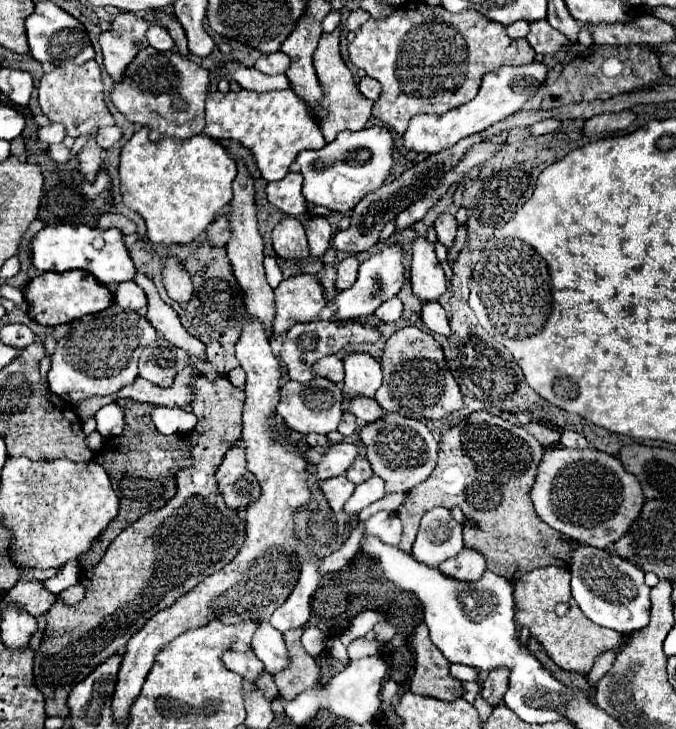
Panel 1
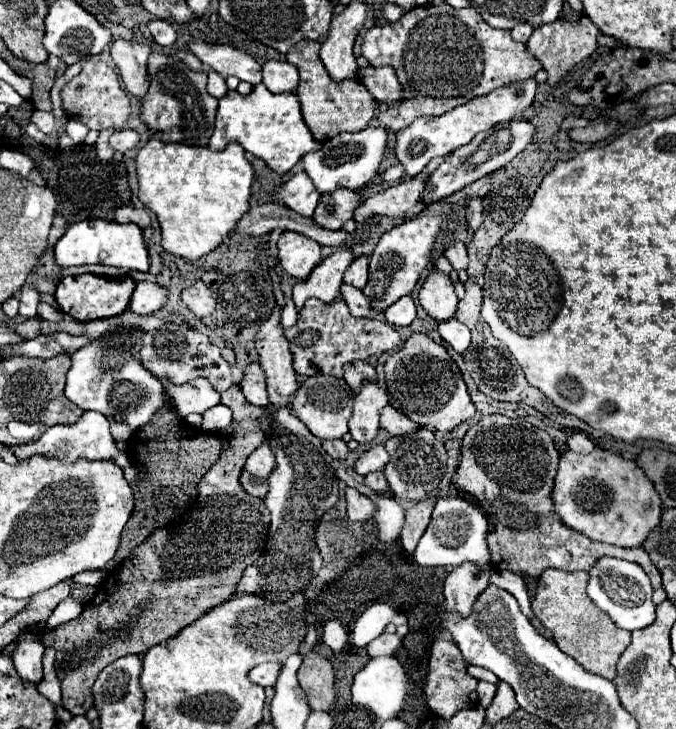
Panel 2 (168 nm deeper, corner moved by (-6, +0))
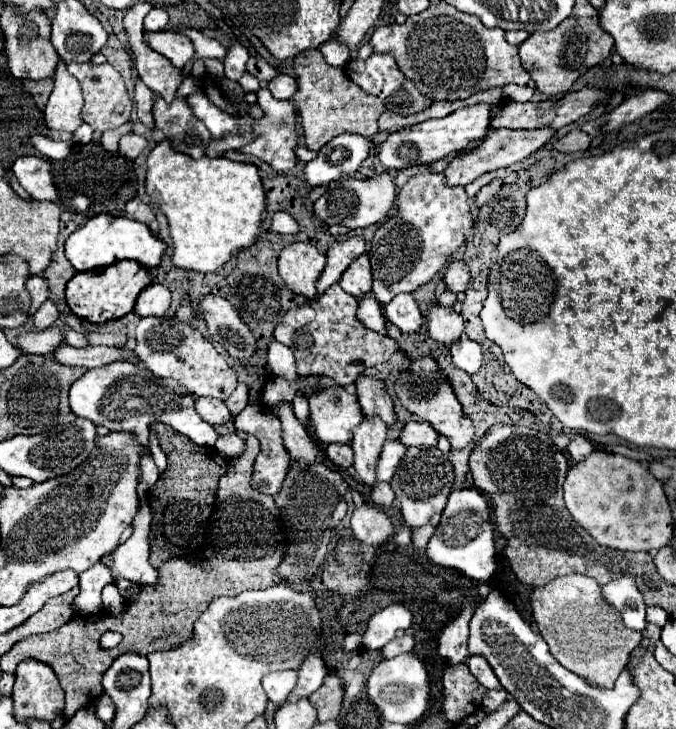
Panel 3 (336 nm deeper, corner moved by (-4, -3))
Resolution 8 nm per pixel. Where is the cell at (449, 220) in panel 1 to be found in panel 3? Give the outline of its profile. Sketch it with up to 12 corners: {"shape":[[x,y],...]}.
{"shape":[[451,261],[443,279],[449,289],[461,293],[469,283],[469,267]]}

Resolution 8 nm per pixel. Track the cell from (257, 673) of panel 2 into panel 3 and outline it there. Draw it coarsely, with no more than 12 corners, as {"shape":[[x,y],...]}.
{"shape":[[275,671],[261,679],[277,705],[287,699],[297,671]]}

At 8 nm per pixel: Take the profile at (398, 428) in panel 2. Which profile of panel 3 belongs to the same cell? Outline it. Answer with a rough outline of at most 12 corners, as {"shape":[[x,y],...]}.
{"shape":[[407,421],[403,445],[437,445],[439,433],[429,423]]}

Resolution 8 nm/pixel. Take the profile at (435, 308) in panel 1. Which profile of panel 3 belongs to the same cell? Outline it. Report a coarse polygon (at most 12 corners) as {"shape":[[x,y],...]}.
{"shape":[[459,339],[449,347],[455,367],[469,375],[481,367],[477,341]]}

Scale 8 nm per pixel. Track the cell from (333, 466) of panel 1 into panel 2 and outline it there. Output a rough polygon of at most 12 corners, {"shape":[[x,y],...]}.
{"shape":[[383,444],[359,454],[355,472],[383,472],[389,454]]}

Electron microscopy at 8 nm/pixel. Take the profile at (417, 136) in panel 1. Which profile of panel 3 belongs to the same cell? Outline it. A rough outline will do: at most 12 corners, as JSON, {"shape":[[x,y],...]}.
{"shape":[[491,105],[463,107],[389,135],[387,169],[429,165],[483,139]]}

